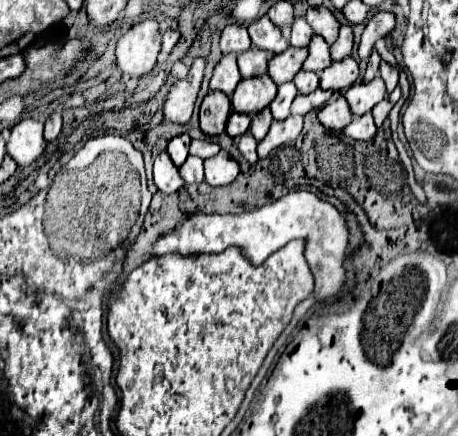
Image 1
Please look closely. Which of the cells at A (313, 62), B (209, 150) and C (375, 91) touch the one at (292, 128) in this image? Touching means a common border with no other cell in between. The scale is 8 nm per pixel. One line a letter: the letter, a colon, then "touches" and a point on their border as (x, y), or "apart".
A: apart
B: apart
C: apart

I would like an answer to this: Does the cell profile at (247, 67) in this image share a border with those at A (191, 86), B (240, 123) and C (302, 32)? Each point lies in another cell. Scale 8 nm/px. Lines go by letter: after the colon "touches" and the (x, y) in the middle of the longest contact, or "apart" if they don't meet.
A: apart
B: apart
C: apart

